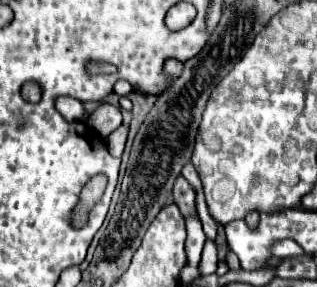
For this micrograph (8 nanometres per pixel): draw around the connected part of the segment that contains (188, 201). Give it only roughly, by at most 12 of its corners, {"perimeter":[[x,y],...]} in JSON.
{"perimeter":[[184,177],[176,181],[174,201],[180,213],[192,215],[194,189]]}

